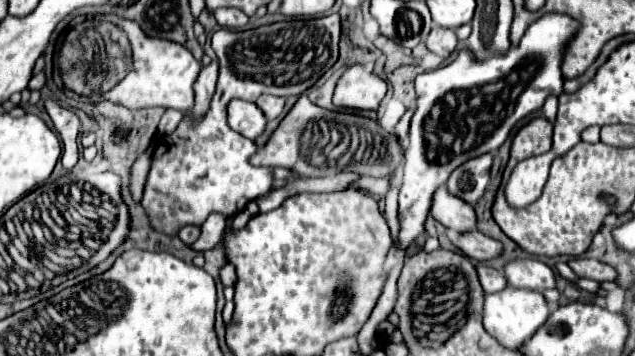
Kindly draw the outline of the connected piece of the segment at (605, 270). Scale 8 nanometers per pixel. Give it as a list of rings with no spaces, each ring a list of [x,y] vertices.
[[[575,258],[569,262],[569,266],[583,278],[591,278],[597,282],[617,282],[619,274],[615,268],[611,268],[609,264],[603,264],[599,260],[585,260],[585,258]]]

